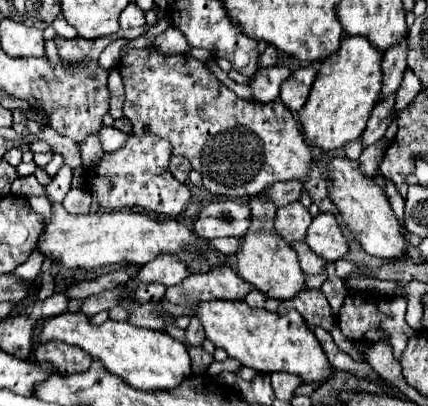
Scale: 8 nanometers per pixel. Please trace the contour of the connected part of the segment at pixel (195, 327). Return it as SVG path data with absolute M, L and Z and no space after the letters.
M192 318L190 326L186 328L186 344L188 346L202 346L202 342L204 342L204 328L196 318Z

